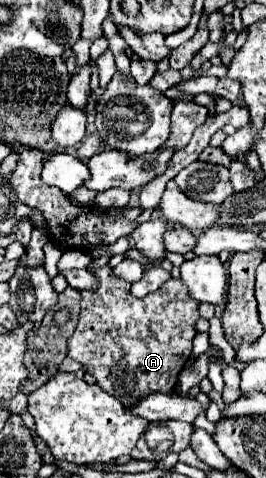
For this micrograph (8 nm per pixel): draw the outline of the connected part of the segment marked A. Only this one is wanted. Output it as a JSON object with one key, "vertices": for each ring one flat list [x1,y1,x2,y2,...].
{"vertices":[[93,258,87,265,87,271,97,277,99,285,97,289,81,291,79,323,75,327,75,333,67,341,67,357,81,363,83,369,97,379,97,385,105,393,119,399,127,409,151,393,173,393,177,377,191,357,191,341,195,337,193,323,199,319,199,303,187,293,187,285,181,279,169,279,155,293,137,299,129,293,131,285,113,275,111,265,96,266]]}

